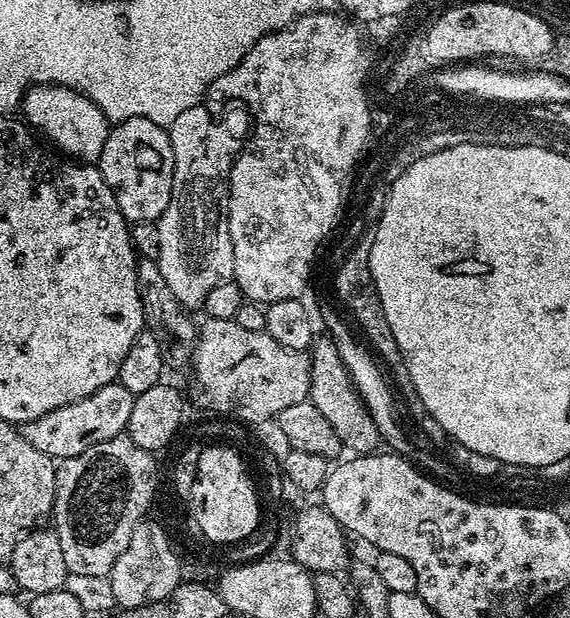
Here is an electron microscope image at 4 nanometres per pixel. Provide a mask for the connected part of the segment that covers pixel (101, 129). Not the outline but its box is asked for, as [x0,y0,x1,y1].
[19,85,111,163]

